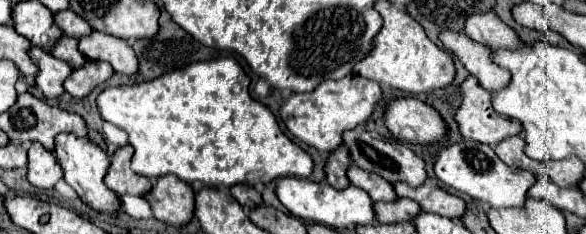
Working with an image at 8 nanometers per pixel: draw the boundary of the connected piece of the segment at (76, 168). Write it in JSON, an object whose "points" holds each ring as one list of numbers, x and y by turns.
{"points":[[63,132,55,138,55,156,63,168,65,182,69,186,73,186,73,190,79,194,79,198,87,206,91,206,93,210,97,210,101,214,109,214,109,216,117,216,121,212,119,196,115,192,111,192,103,182,107,168,109,168,109,158,99,146,95,146,89,138,77,138,75,134]]}

